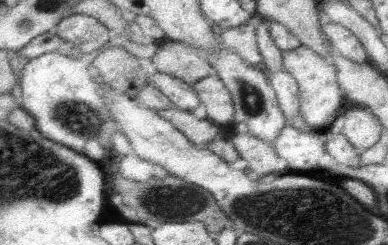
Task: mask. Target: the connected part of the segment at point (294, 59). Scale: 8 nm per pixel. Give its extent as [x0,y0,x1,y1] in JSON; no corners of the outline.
[268,22,348,132]

